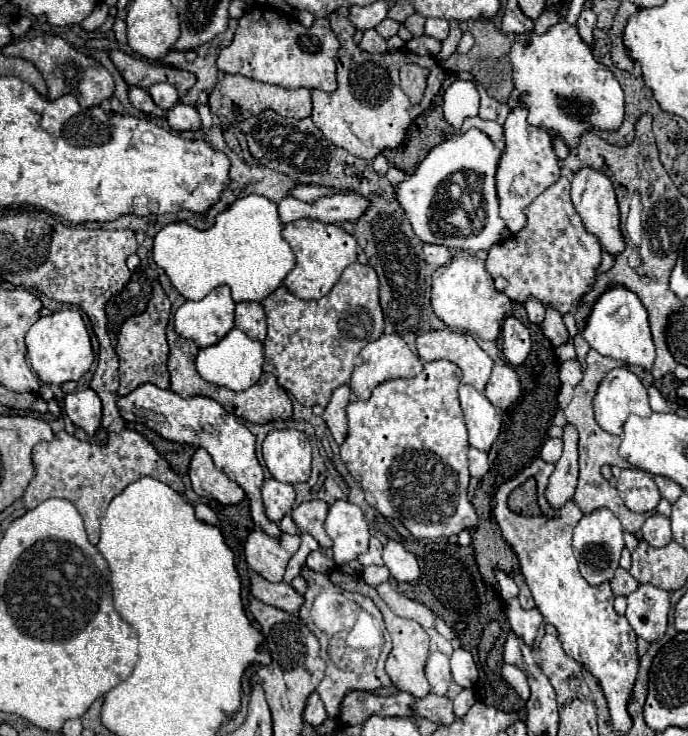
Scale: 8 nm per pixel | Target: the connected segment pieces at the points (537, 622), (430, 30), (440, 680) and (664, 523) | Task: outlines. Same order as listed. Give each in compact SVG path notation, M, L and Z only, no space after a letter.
M507 601L507 607L505 607L505 613L507 613L507 619L511 623L511 629L527 643L527 645L533 645L533 639L543 623L543 617L539 613L539 609L521 609L521 605L517 601Z
M427 19L425 35L435 37L439 41L445 41L449 35L449 21L447 19Z
M435 651L429 655L425 663L425 675L431 685L431 693L445 695L451 683L451 669L449 669L449 657Z
M651 515L643 527L641 527L643 539L653 545L653 547L665 547L667 543L671 543L671 523L665 515Z

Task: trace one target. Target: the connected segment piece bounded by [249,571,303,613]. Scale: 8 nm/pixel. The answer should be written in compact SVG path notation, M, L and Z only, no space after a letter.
M255 571L249 573L251 581L251 595L271 607L277 607L287 613L297 613L303 605L303 595L299 595L289 583L271 583L257 575Z

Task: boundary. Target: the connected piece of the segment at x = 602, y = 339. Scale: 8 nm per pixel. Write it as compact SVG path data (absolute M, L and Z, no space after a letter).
M613 287L599 297L599 301L593 307L593 313L587 319L583 337L591 345L591 349L599 351L605 357L625 361L645 371L651 371L653 367L655 345L653 345L649 323L647 323L647 311L639 303L639 297L625 287Z

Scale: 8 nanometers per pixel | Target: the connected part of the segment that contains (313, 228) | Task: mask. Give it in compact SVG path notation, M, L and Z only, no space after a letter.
M297 219L283 227L283 239L291 245L297 263L283 285L299 299L321 299L339 281L345 267L357 261L357 241L339 225L327 225L317 219Z

